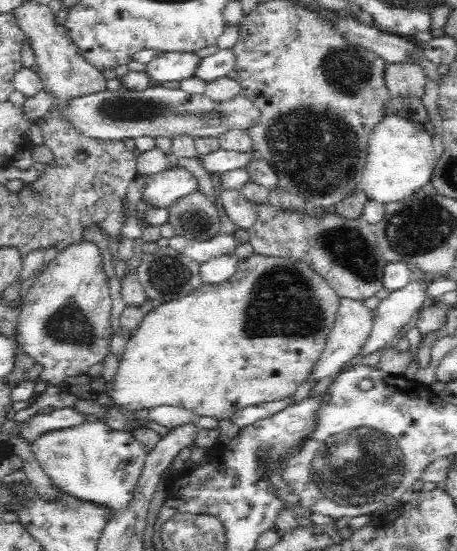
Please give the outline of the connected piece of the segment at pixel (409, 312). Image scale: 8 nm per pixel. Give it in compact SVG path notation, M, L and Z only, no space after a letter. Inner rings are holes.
M425 272L425 280L423 280L423 282L417 282L417 280L409 281L407 286L390 292L387 297L381 300L375 310L372 311L371 332L369 332L365 344L363 344L357 355L367 356L367 354L377 352L377 350L381 350L381 348L385 348L385 346L391 348L401 337L400 334L403 332L403 326L405 326L407 322L415 320L417 312L424 308L425 305L429 304L427 286L437 279L439 279L439 276L434 274L434 272Z

